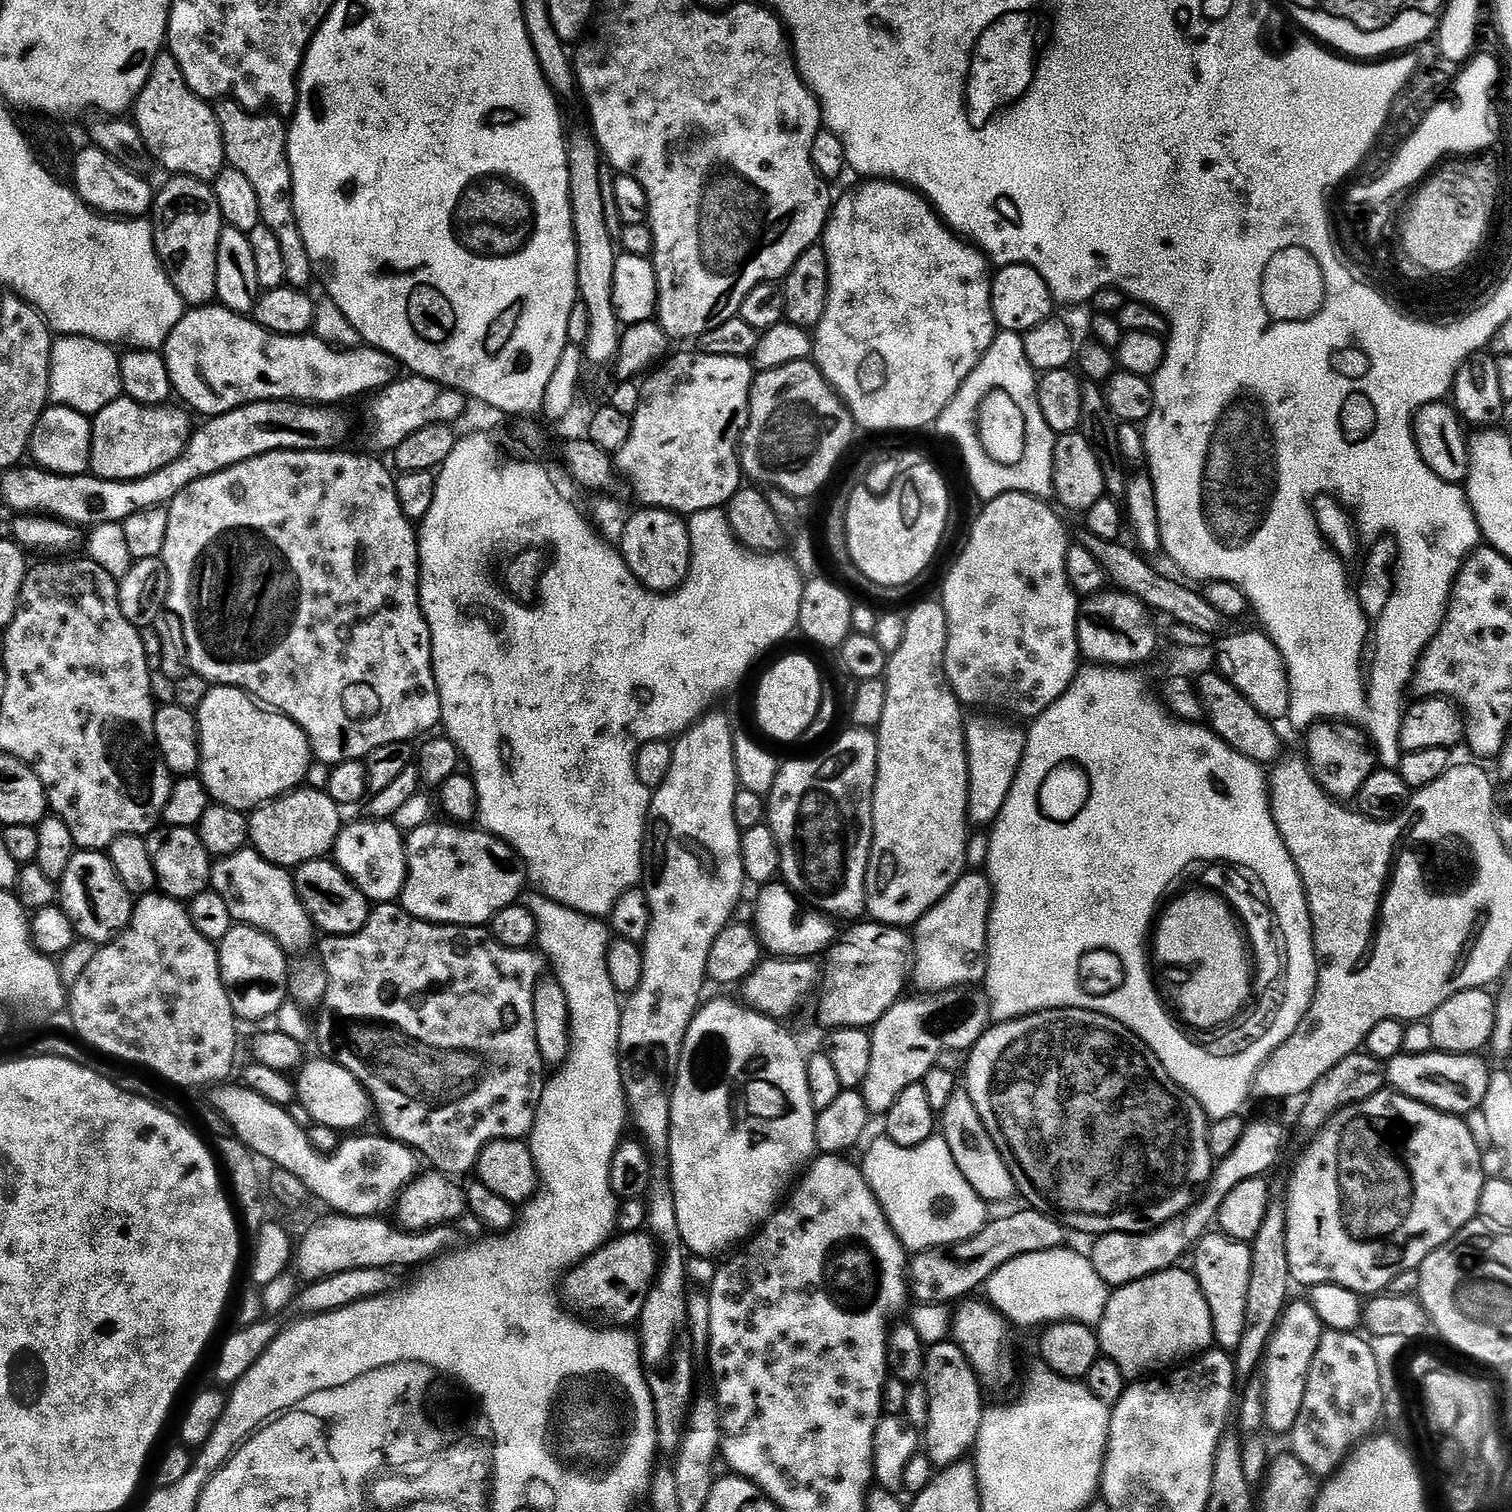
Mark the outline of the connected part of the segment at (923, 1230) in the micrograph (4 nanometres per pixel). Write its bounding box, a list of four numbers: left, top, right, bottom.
[862,1134,989,1253]

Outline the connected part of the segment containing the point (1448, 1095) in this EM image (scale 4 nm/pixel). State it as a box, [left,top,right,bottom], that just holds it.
[1386,1050,1492,1114]

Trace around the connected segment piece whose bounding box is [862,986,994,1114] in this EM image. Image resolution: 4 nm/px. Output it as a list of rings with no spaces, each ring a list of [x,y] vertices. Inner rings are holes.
[[[979,987],[941,988],[920,995],[924,996],[916,996],[913,1000],[908,1000],[909,998],[897,1000],[893,1008],[889,1008],[882,1019],[871,1029],[870,1074],[866,1074],[866,1082],[862,1089],[869,1113],[888,1113],[894,1106],[898,1094],[902,1094],[906,1086],[921,1083],[927,1073],[941,1063],[940,1055],[944,1051],[956,1052],[959,1048],[971,1050],[984,1037],[985,1032],[993,1023],[992,1001],[988,999],[987,991]]]

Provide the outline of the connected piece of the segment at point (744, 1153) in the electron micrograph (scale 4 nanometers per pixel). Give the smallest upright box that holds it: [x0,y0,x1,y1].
[668,1000,818,1258]

